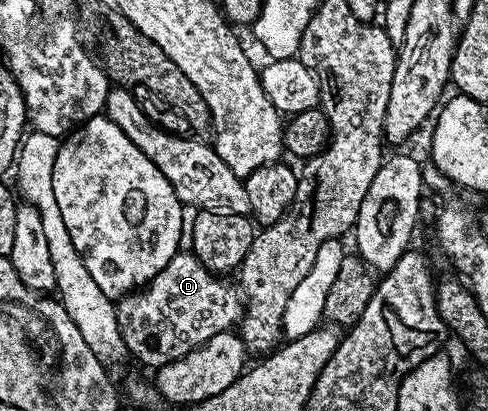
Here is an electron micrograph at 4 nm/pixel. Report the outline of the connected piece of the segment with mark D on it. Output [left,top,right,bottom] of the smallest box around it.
[115,251,245,369]

